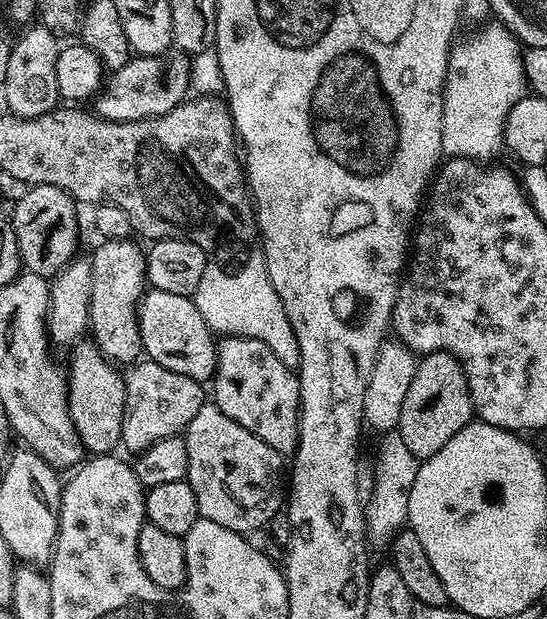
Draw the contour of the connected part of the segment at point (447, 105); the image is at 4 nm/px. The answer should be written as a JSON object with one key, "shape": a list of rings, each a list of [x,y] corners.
{"shape":[[[486,22],[478,26],[474,35],[465,43],[454,42],[449,49],[449,64],[445,78],[445,96],[443,97],[443,121],[441,122],[441,150],[446,156],[455,159],[474,161],[493,161],[497,154],[502,154],[505,138],[505,118],[519,100],[527,94],[525,82],[525,61],[522,44],[502,23]]]}

